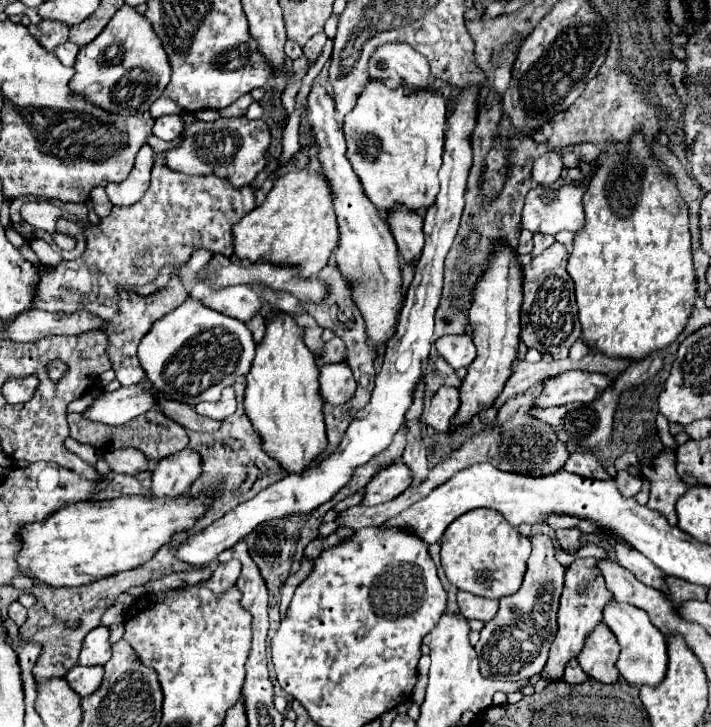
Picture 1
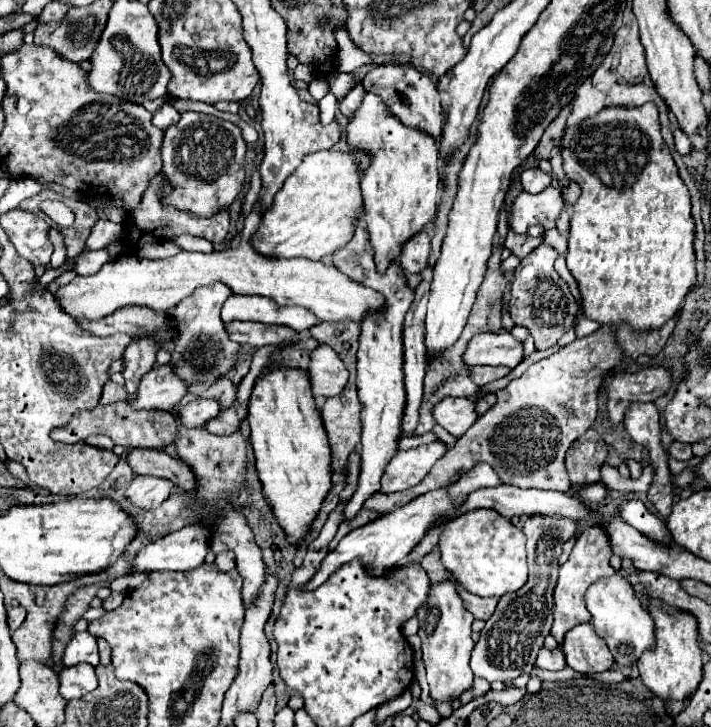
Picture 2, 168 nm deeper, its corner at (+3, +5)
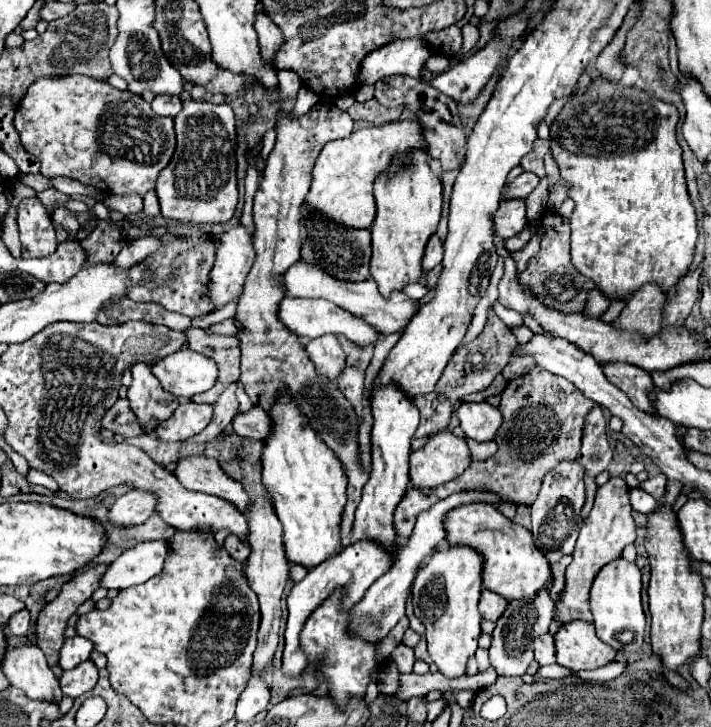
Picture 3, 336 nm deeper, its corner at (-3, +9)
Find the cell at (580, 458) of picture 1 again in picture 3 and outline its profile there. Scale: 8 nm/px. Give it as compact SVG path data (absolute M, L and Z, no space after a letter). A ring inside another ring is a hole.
M596 405L586 417L582 449L580 449L580 455L578 455L576 461L580 461L584 465L584 469L586 469L586 475L584 475L586 503L582 507L582 513L586 517L590 513L590 509L592 509L592 503L594 503L594 497L596 497L596 491L598 491L598 485L596 485L594 479L612 461L612 449L610 449L608 439L606 439L606 419L602 415L600 405Z

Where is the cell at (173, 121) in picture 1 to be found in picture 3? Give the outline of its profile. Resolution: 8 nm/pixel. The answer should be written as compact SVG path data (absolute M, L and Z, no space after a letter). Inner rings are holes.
M156 95L152 101L152 109L156 111L156 115L176 117L182 111L182 101L176 95Z

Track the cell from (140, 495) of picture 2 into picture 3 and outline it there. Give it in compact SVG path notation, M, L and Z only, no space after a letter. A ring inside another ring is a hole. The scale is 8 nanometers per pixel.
M130 489L110 509L108 519L118 527L130 527L144 523L156 511L156 495L152 491Z

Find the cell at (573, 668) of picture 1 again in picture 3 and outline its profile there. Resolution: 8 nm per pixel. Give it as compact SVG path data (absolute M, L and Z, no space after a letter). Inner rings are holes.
M546 633L534 641L534 657L540 665L556 663L556 647L554 647L554 637L550 633Z

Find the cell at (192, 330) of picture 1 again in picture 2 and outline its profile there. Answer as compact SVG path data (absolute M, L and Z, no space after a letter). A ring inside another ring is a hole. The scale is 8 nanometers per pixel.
M212 283L208 287L198 287L190 297L182 299L172 311L174 323L178 323L178 335L170 349L170 365L174 367L174 371L178 371L178 375L182 375L182 379L186 379L188 385L196 381L214 383L216 379L230 373L236 365L236 351L240 345L230 343L224 323L220 319L220 309L230 295L230 287L226 287L224 283Z

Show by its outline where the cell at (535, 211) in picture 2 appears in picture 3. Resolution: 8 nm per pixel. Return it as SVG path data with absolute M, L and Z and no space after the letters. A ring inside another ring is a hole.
M502 199L500 201L500 209L494 215L494 231L496 235L508 239L518 235L526 223L526 201L524 199Z

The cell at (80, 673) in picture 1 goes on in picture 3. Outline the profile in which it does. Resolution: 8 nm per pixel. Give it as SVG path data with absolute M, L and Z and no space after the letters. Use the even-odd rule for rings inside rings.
M88 659L88 661L82 661L78 667L62 673L60 689L64 695L76 699L76 697L88 693L96 685L96 681L98 681L98 669Z

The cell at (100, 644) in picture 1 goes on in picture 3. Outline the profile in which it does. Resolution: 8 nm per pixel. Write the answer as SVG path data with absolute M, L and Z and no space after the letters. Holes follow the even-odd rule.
M72 637L64 641L64 647L60 651L60 667L62 669L74 669L78 663L86 661L90 653L94 651L92 641L84 637Z

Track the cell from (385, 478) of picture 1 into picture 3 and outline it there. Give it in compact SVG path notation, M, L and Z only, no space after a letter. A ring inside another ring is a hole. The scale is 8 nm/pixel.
M440 431L428 443L410 453L410 485L430 489L456 479L470 465L472 457L464 439L450 431Z

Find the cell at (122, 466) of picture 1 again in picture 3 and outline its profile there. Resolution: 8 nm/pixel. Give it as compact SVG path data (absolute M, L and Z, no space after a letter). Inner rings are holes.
M182 457L176 461L176 477L178 481L190 489L190 491L200 491L208 495L218 495L222 499L228 499L234 503L240 511L246 511L248 507L248 495L242 489L238 481L228 477L216 459L212 457Z

